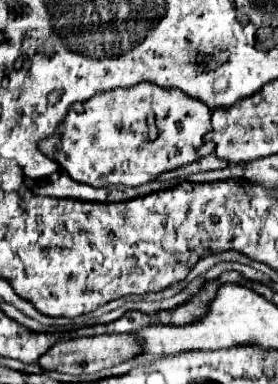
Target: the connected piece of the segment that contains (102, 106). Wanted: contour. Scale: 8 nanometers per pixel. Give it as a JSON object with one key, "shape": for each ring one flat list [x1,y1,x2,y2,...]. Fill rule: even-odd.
{"shape":[[142,83,130,89,98,93,86,103,72,105,62,129,50,141,42,141,42,151,78,183,90,187,138,187,156,181,166,171,198,161,208,131,210,109,202,101,186,97,178,89,158,89],[148,111,156,115,156,139,148,139]]}

